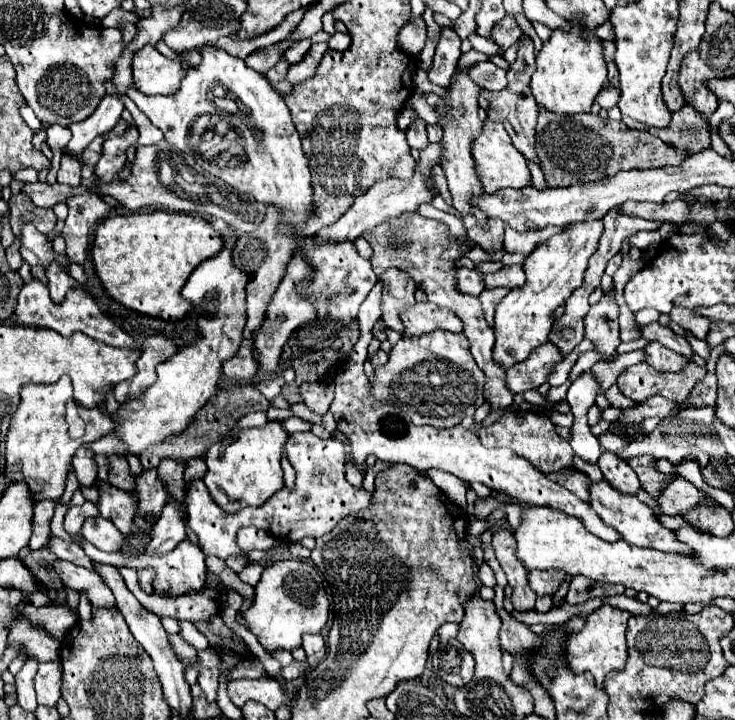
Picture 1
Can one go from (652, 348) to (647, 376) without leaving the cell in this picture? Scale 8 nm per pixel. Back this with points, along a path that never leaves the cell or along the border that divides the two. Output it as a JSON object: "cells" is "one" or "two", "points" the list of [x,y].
{"cells":"two","points":[[645,361],[661,371],[673,373],[683,372],[691,361]]}

